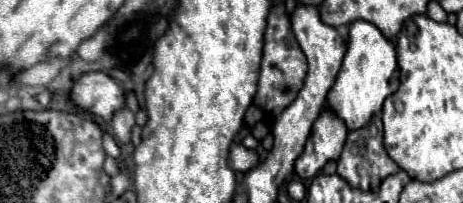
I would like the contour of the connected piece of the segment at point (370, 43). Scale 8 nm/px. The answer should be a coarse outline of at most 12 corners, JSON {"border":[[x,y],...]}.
{"border":[[356,20],[326,106],[362,128],[400,86],[396,42]]}

